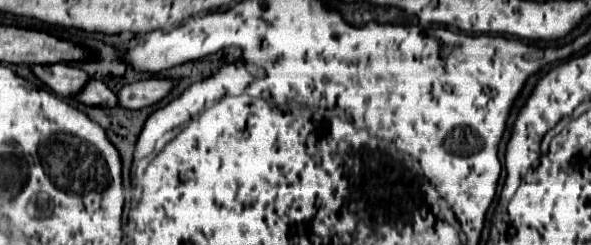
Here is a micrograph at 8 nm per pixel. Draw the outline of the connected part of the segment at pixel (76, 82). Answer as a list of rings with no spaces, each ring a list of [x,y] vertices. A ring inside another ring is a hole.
[[[67,63],[31,65],[29,69],[47,89],[51,89],[59,97],[71,97],[89,79],[85,71],[81,71],[73,65],[67,65]]]

